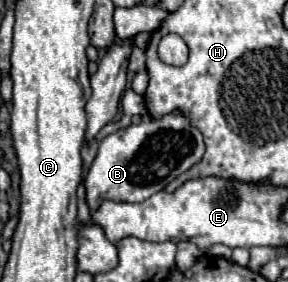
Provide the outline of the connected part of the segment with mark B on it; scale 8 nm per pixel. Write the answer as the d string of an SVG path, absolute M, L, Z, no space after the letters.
M175 110L159 120L145 114L139 124L129 124L99 142L97 156L85 178L87 204L95 210L103 200L143 202L155 192L165 190L169 182L199 164L203 152L203 134L191 124L191 120L187 120L187 116L183 116L183 112Z

